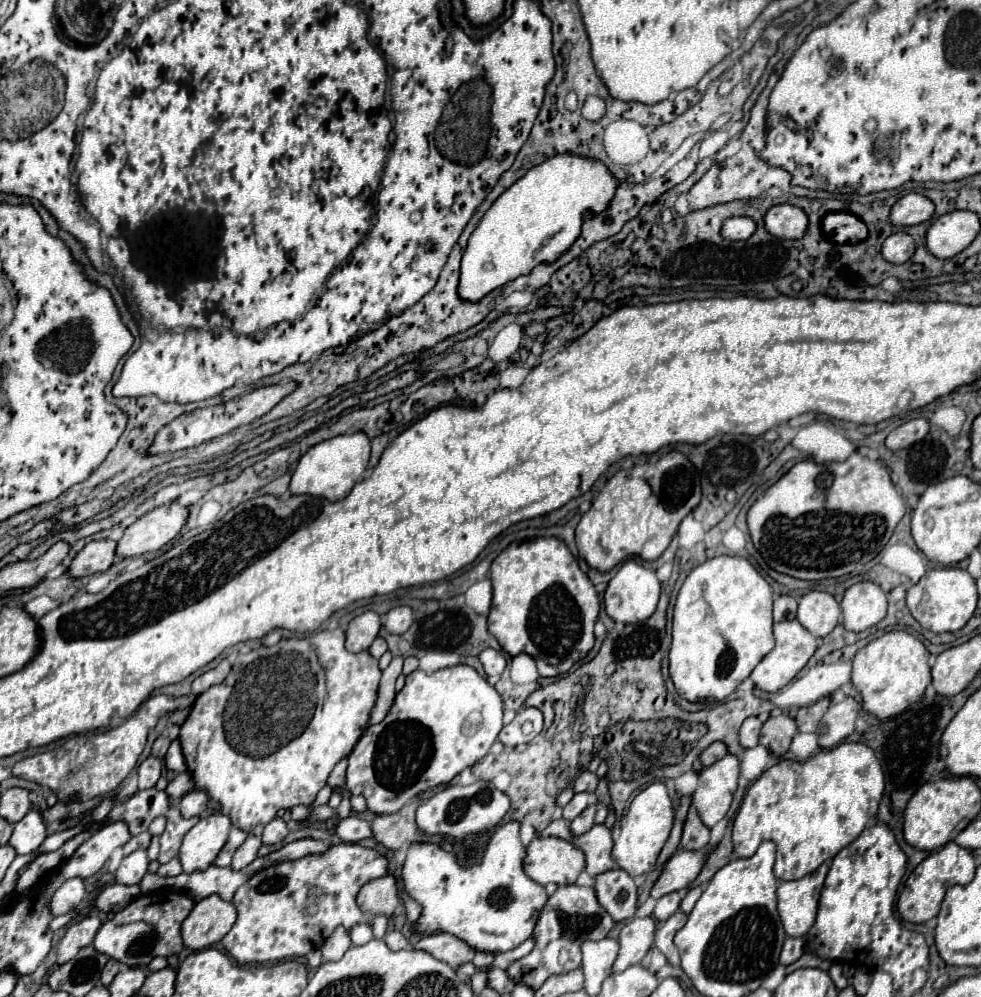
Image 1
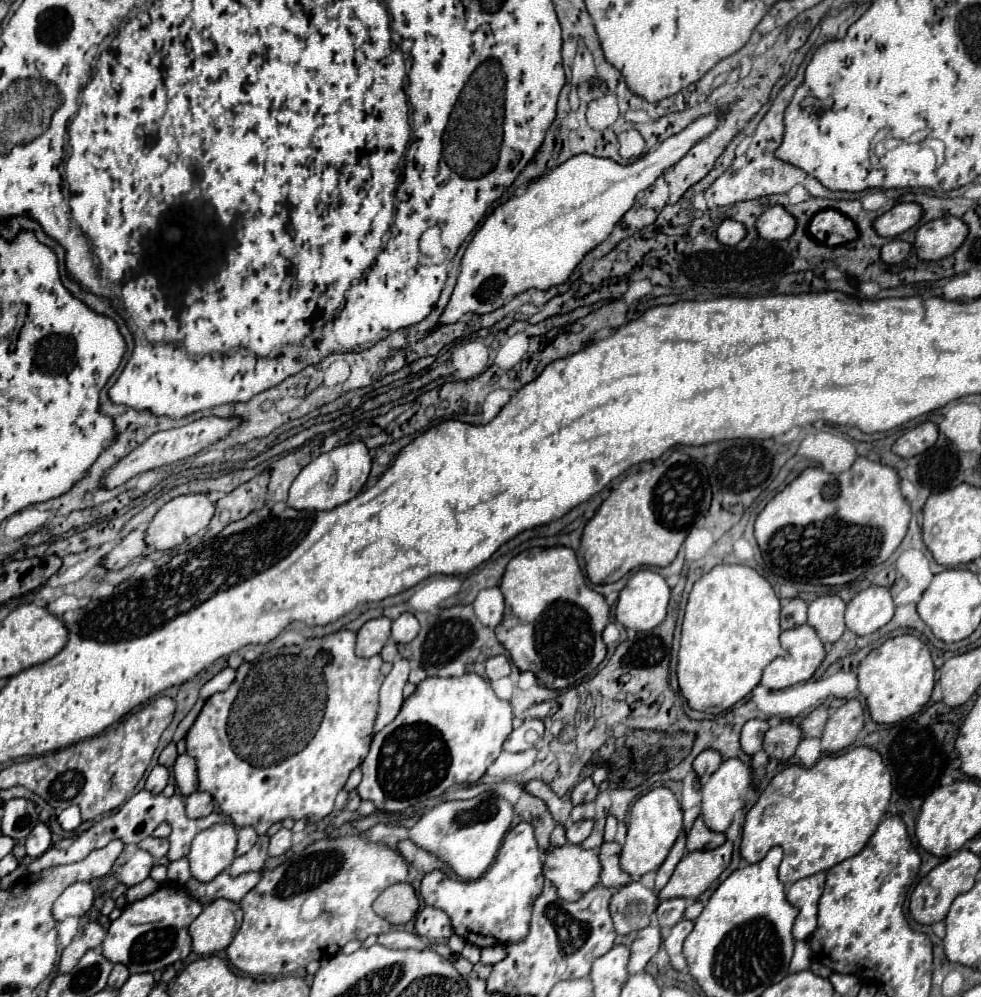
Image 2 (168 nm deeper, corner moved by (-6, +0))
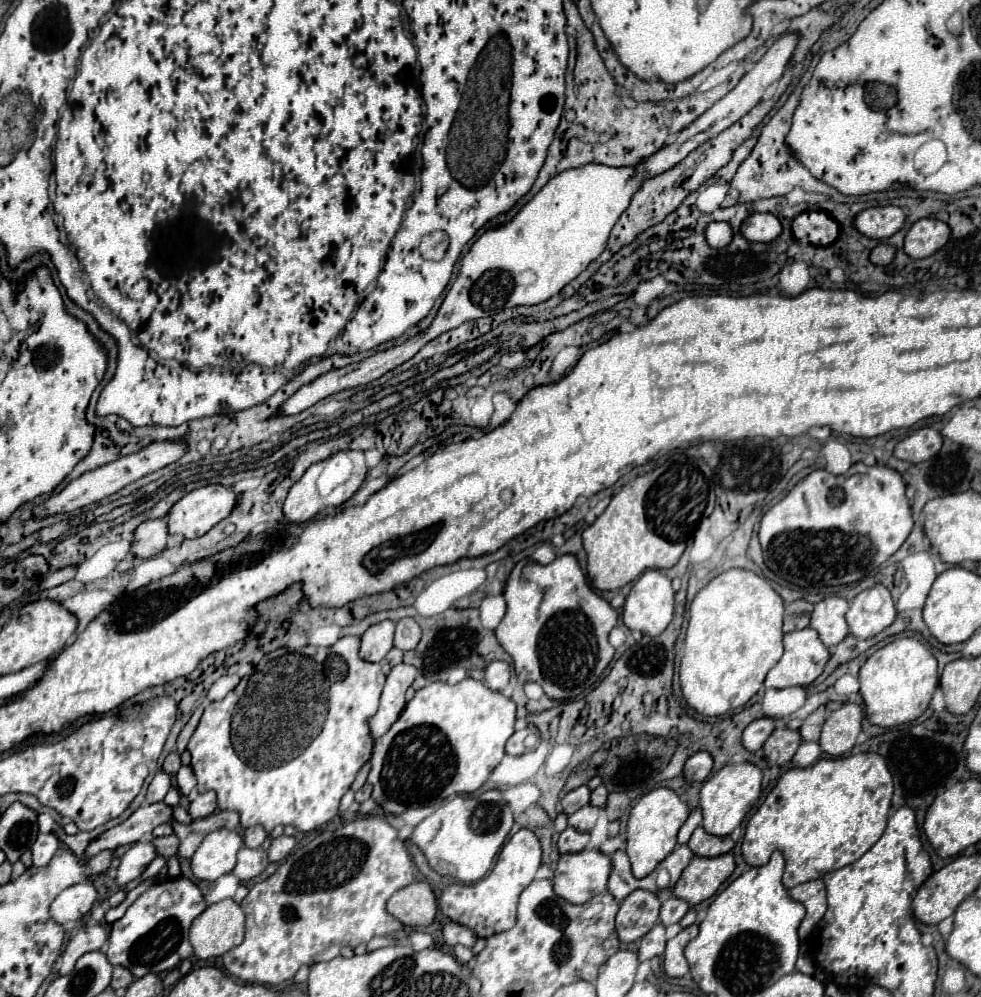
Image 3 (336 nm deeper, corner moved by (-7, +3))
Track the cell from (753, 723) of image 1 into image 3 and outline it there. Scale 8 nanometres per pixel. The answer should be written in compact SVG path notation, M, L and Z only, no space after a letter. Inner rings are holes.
M762 717L762 719L756 719L752 721L746 729L744 729L744 735L742 735L742 745L748 749L748 751L758 751L764 741L768 739L768 735L774 731L774 721L770 717Z

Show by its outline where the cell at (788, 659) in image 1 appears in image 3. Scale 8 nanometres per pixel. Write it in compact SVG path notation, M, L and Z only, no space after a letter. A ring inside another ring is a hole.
M812 627L786 633L784 655L768 671L764 685L774 689L810 685L822 673L828 657L828 647L820 641Z

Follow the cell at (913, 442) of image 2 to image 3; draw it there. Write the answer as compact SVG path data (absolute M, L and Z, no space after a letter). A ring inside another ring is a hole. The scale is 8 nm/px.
M922 427L910 433L906 439L898 441L894 447L894 455L898 459L910 463L922 463L934 457L942 447L942 435L934 427Z

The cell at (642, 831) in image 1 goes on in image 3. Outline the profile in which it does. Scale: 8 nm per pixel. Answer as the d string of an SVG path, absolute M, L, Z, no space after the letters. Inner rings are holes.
M658 787L640 797L640 801L632 807L630 817L628 817L628 839L626 839L626 853L632 863L632 873L634 877L646 877L652 873L658 863L662 863L676 847L676 835L682 823L688 819L688 805L680 801L680 797L668 789L668 787Z

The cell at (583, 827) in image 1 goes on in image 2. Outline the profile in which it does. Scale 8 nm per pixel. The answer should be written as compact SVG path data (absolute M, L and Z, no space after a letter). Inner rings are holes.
M581 820L581 822L575 822L567 828L565 836L567 836L567 842L569 844L581 844L593 830L593 820Z

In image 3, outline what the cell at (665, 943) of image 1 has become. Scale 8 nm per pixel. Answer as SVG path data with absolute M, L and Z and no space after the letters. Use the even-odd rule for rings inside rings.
M690 925L666 943L666 953L664 953L664 971L666 971L666 975L682 977L682 975L688 973L688 961L684 957L684 947L688 945L690 939L696 937L696 933L698 933L698 927Z

